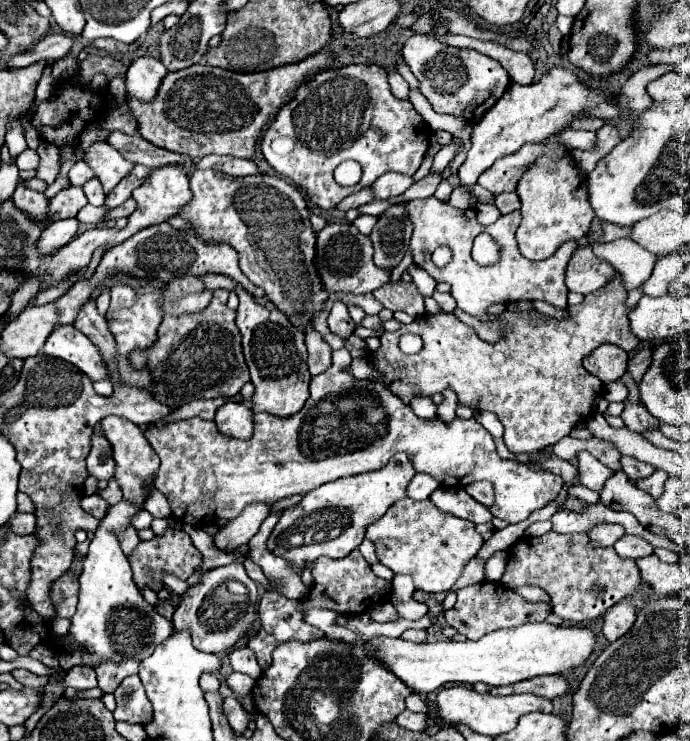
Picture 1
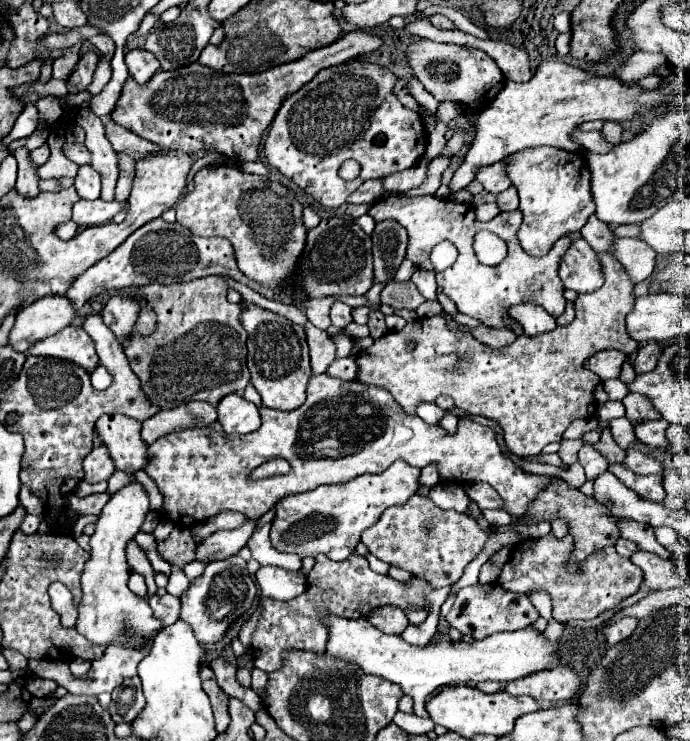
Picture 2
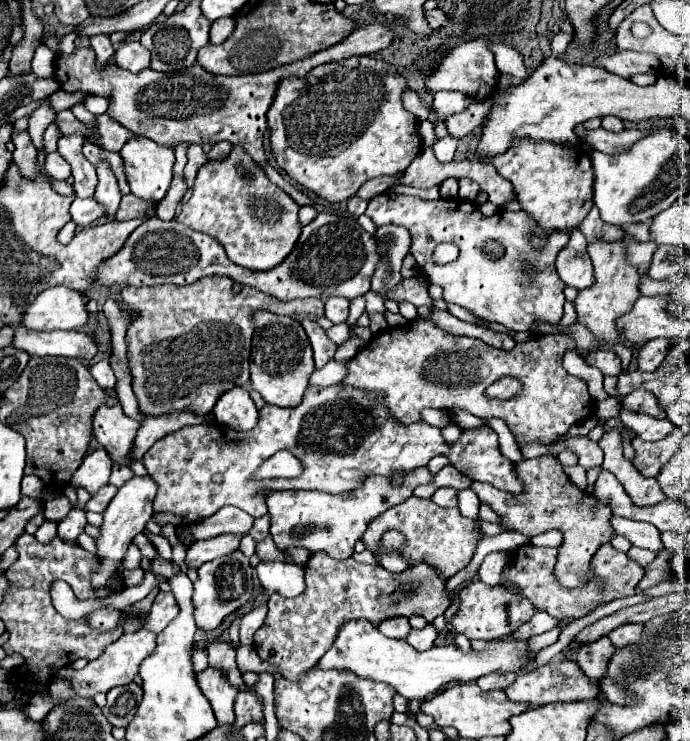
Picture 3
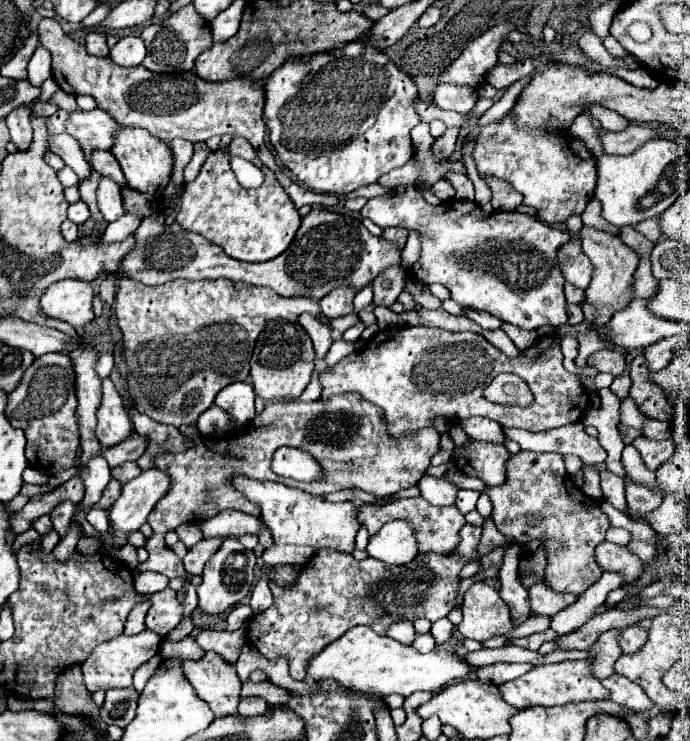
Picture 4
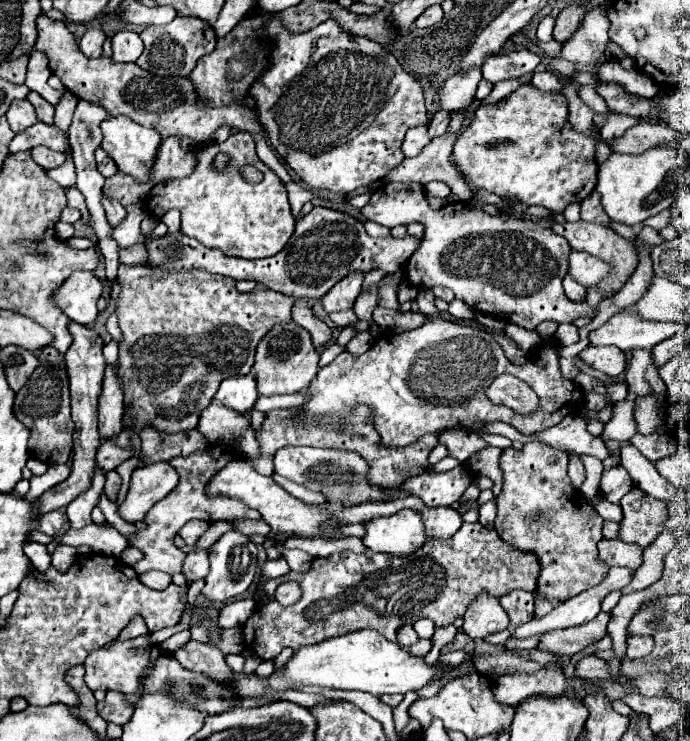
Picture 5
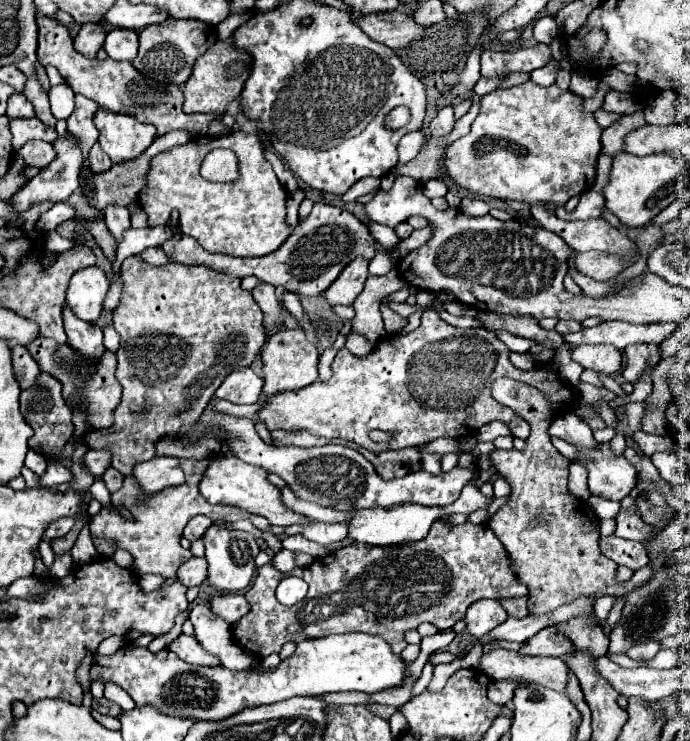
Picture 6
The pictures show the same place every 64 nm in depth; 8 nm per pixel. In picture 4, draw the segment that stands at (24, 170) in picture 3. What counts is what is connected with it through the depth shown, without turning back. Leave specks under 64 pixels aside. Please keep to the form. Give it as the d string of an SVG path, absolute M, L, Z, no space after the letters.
M20 106L14 112L10 112L6 124L10 128L10 136L18 152L28 150L32 142L32 126L30 126L30 112L26 110L26 106Z

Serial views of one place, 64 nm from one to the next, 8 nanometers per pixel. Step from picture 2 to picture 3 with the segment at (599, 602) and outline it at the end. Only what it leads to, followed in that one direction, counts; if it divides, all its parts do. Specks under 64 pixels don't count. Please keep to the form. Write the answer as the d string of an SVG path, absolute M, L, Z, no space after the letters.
M524 544L514 550L510 564L502 570L502 584L516 586L520 594L524 594L538 610L546 610L556 620L564 620L564 616L572 616L574 620L584 618L590 614L596 606L608 604L616 598L632 596L636 594L636 586L644 576L644 570L640 564L630 560L626 554L618 552L612 544L604 544L592 558L592 574L594 580L580 586L580 588L564 588L554 578L554 566L556 566L556 548L536 548L532 544Z

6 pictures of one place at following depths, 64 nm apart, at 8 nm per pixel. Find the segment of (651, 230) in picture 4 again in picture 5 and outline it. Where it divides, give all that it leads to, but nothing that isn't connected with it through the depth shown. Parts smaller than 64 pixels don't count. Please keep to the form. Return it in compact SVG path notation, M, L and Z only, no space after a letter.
M670 208L670 210L664 210L662 214L656 214L656 216L648 218L648 220L644 222L644 226L650 226L650 228L654 228L656 232L660 232L660 230L670 222L670 218L672 218L672 208Z

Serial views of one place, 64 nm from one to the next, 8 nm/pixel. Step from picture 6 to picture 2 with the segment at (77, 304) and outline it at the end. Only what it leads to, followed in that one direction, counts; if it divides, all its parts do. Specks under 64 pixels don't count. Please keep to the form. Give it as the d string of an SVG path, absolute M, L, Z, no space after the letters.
M48 294L18 312L8 336L8 344L16 352L28 354L32 344L56 334L64 326L74 324L74 318L76 310L64 296Z

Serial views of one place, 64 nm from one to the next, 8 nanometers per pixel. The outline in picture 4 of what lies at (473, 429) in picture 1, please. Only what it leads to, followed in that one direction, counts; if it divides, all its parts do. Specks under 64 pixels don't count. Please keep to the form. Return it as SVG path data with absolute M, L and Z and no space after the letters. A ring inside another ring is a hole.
M346 314L346 316L340 316L340 318L332 320L332 322L330 322L332 336L334 336L334 338L342 338L342 334L344 334L350 326L354 326L356 322L358 322L358 316L356 316L356 314ZM332 396L332 400L320 400L318 398L314 402L286 402L286 404L268 402L248 430L228 434L228 438L226 436L222 436L222 438L204 436L196 424L192 424L192 428L180 428L180 432L190 442L188 450L166 452L166 454L160 454L154 461L155 467L168 473L170 480L172 480L172 488L166 492L164 498L158 500L158 504L154 506L154 512L148 518L148 522L152 522L152 530L154 530L154 536L146 544L146 550L150 556L144 564L138 566L138 572L152 570L152 572L160 572L168 578L186 576L186 570L184 570L182 558L170 556L170 548L166 548L166 544L164 544L166 532L176 530L184 522L201 522L206 518L216 516L218 512L222 512L226 508L236 508L236 510L242 510L246 514L260 516L260 508L256 508L256 504L252 504L232 484L234 476L248 476L252 480L264 480L264 482L268 480L268 482L278 482L278 484L282 482L282 484L288 484L292 488L300 488L308 494L328 494L328 492L336 492L336 490L344 490L344 488L360 488L360 490L370 492L374 496L390 496L402 488L414 486L420 480L420 476L424 474L424 470L430 466L430 458L440 450L440 434L432 426L416 430L416 432L408 432L408 436L404 436L402 440L388 436L388 428L384 428L384 414L380 412L380 408L376 408L374 404L368 404L368 400L360 400L360 396ZM472 440L454 462L464 474L480 478L488 486L502 486L506 482L508 456L510 454L502 444ZM280 446L300 448L300 450L316 456L316 460L320 460L324 476L316 478L312 482L298 482L298 480L290 480L290 478L274 478L274 474L270 470L270 458Z

